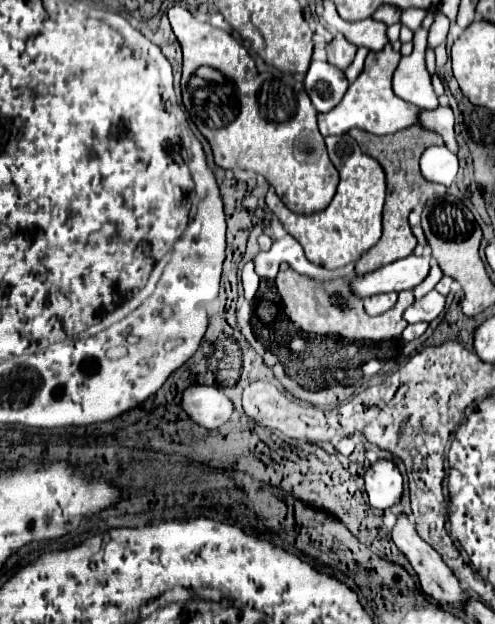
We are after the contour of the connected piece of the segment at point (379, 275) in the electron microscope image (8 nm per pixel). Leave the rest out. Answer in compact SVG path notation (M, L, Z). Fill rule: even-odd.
M407 256L379 270L373 270L365 276L353 276L349 288L359 298L369 298L373 294L385 292L411 290L425 280L427 272L429 272L427 256Z

